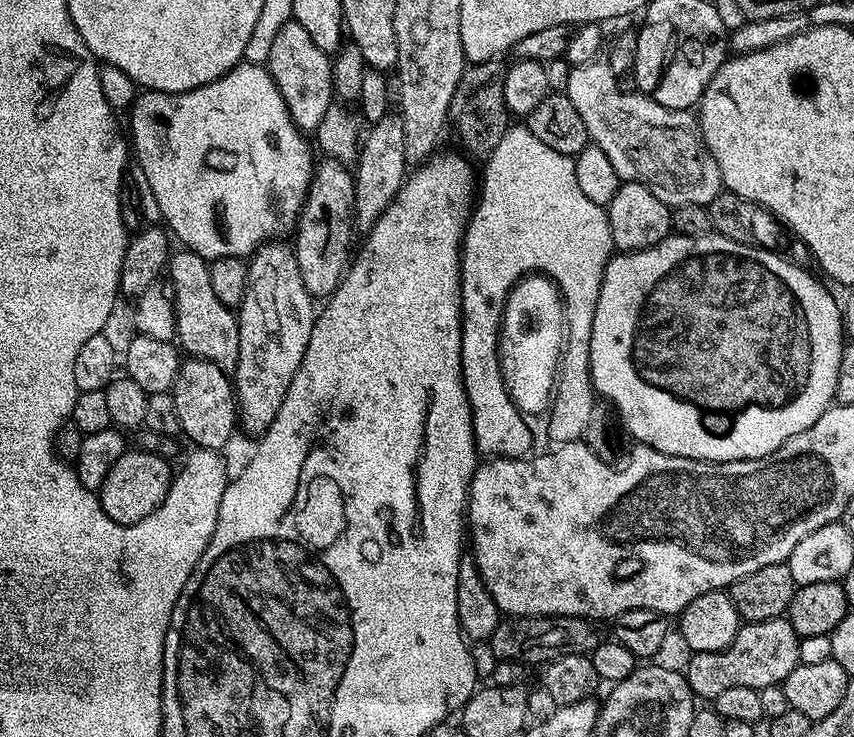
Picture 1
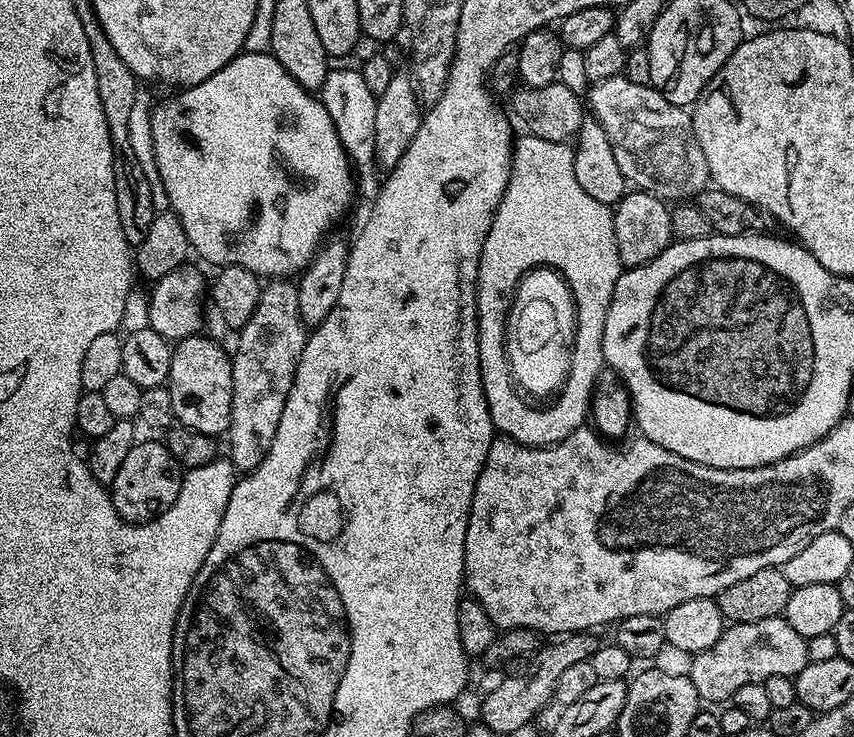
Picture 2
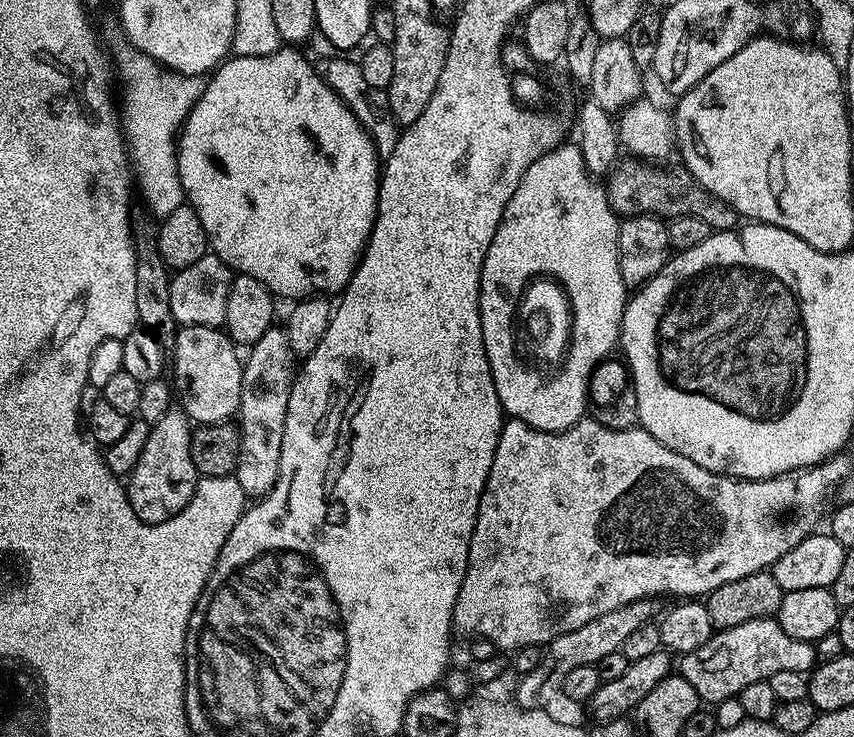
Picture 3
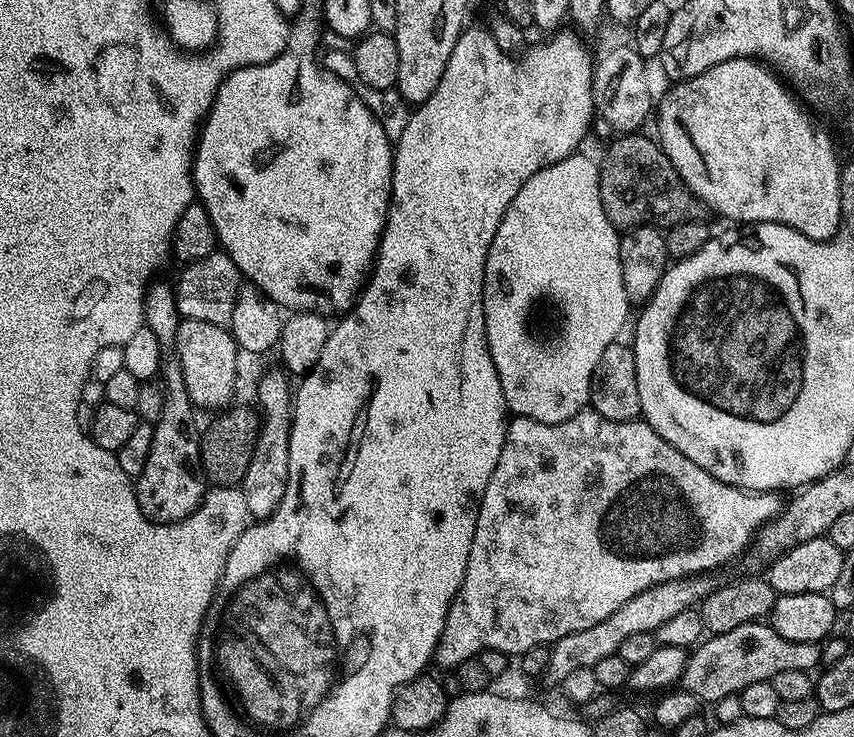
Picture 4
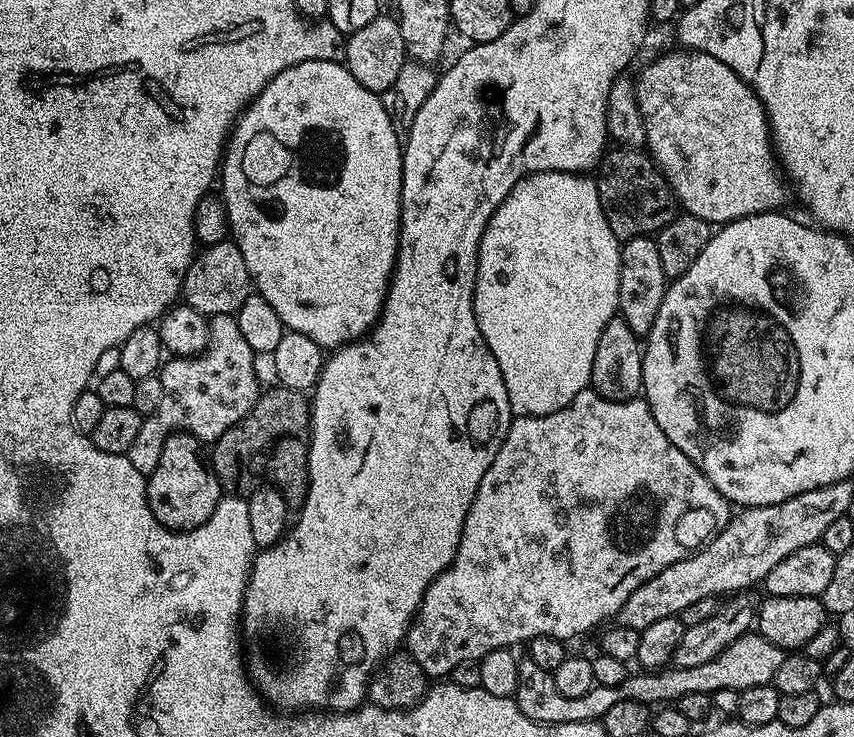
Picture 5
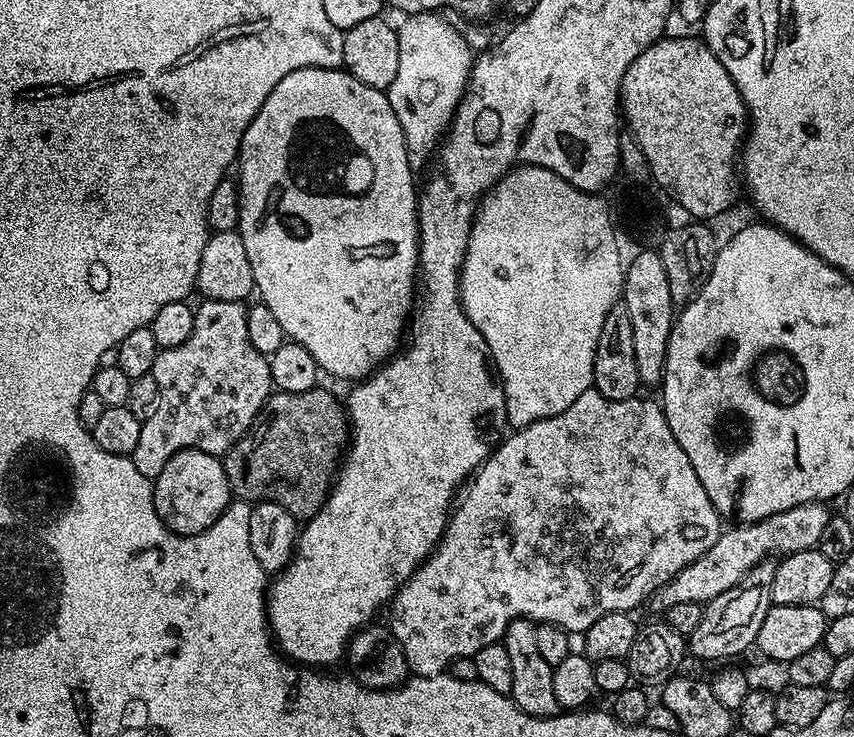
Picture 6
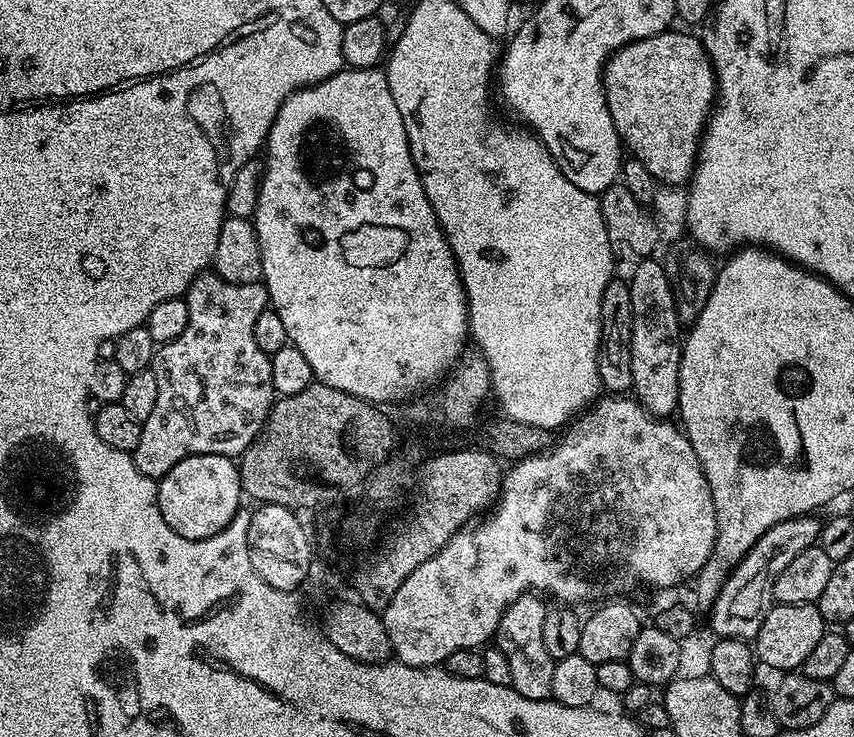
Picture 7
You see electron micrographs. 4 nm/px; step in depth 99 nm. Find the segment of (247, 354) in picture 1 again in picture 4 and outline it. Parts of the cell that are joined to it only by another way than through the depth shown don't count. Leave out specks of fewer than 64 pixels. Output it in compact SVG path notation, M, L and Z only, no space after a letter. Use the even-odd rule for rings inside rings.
M277 370L260 380L256 388L255 403L264 413L260 433L256 436L256 447L252 450L252 461L244 475L242 491L246 498L246 510L253 521L261 522L271 517L278 510L288 485L288 447L290 446L290 430L294 392L288 388L289 377Z

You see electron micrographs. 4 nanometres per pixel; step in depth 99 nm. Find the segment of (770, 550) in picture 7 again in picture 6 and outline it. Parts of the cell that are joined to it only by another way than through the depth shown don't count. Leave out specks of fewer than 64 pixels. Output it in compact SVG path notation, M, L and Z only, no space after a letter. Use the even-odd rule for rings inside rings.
M769 558L767 560L763 560L761 564L754 565L751 570L745 574L742 579L740 579L739 582L733 588L730 590L726 590L722 594L718 594L718 598L714 598L713 600L709 600L707 604L703 605L704 613L702 614L702 618L698 622L698 626L695 628L695 630L692 631L692 635L687 637L686 640L686 648L689 653L692 652L694 655L697 656L700 660L724 660L720 662L728 662L731 660L728 660L731 658L731 656L740 656L743 654L744 651L747 650L747 648L751 649L753 645L755 645L756 639L758 638L758 630L762 626L762 618L766 618L766 614L768 613L768 609L772 607L772 583L774 582L774 574L776 573L776 566L777 561L775 559Z

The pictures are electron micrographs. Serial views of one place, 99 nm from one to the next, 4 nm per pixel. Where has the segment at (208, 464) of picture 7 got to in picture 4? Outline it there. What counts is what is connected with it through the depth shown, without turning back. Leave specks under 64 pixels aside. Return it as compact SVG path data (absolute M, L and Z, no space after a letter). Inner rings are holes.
M153 283L144 297L144 323L150 330L154 330L154 338L160 343L160 375L164 390L162 402L162 414L152 425L152 441L150 442L150 454L146 458L146 466L142 466L142 474L135 477L136 501L140 507L140 513L153 524L180 524L187 521L190 514L194 514L197 508L206 500L206 481L204 468L200 465L200 437L201 429L196 429L196 416L192 409L193 401L187 395L188 387L182 378L182 366L176 357L176 330L181 322L181 314L176 305L176 294L171 283Z

